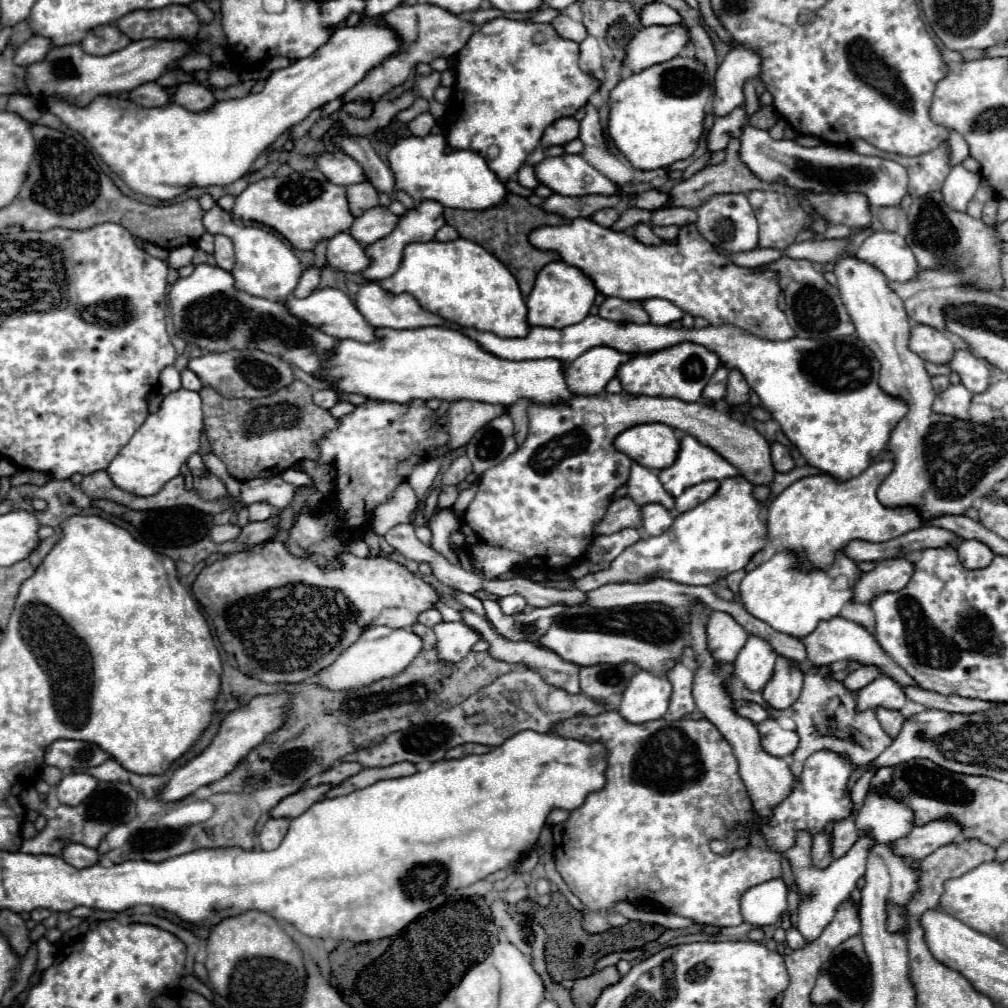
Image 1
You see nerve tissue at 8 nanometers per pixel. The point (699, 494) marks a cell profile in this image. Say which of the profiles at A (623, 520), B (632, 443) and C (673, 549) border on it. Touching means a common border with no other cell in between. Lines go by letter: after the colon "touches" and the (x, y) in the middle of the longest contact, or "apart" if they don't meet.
A: apart
B: apart
C: touches (700, 503)

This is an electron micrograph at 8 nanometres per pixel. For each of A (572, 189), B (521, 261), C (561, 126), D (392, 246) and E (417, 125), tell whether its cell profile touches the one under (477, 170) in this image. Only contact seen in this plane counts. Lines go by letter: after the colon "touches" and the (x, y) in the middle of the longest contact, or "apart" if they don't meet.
A: apart
B: touches (477, 209)
C: apart
D: touches (431, 199)
E: touches (421, 136)

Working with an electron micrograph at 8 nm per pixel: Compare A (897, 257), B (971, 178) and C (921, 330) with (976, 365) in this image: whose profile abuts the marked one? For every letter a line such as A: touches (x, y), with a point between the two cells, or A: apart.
A: apart
B: apart
C: touches (953, 355)

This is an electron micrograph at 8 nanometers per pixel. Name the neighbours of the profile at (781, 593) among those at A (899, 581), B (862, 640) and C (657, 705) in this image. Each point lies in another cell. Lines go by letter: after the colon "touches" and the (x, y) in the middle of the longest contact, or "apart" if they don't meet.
A: touches (854, 586)
B: touches (817, 624)
C: apart

